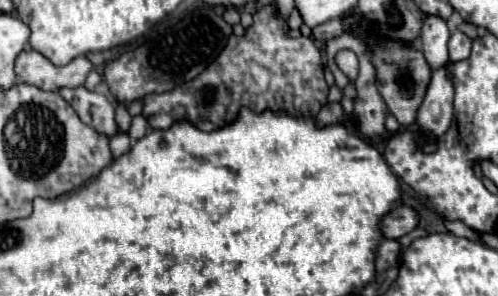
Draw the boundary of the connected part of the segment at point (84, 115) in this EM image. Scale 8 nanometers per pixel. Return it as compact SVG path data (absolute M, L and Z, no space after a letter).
M83 85L73 89L59 89L59 95L71 103L71 107L77 111L79 119L87 125L91 125L95 131L113 137L117 133L115 125L115 105L109 101L107 95L89 91Z

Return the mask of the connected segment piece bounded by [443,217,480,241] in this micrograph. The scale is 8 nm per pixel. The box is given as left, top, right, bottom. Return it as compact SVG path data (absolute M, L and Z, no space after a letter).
M444 217L443 222L449 232L459 237L464 237L472 241L480 240L479 234L477 232L470 229L463 222L459 220L451 221Z

